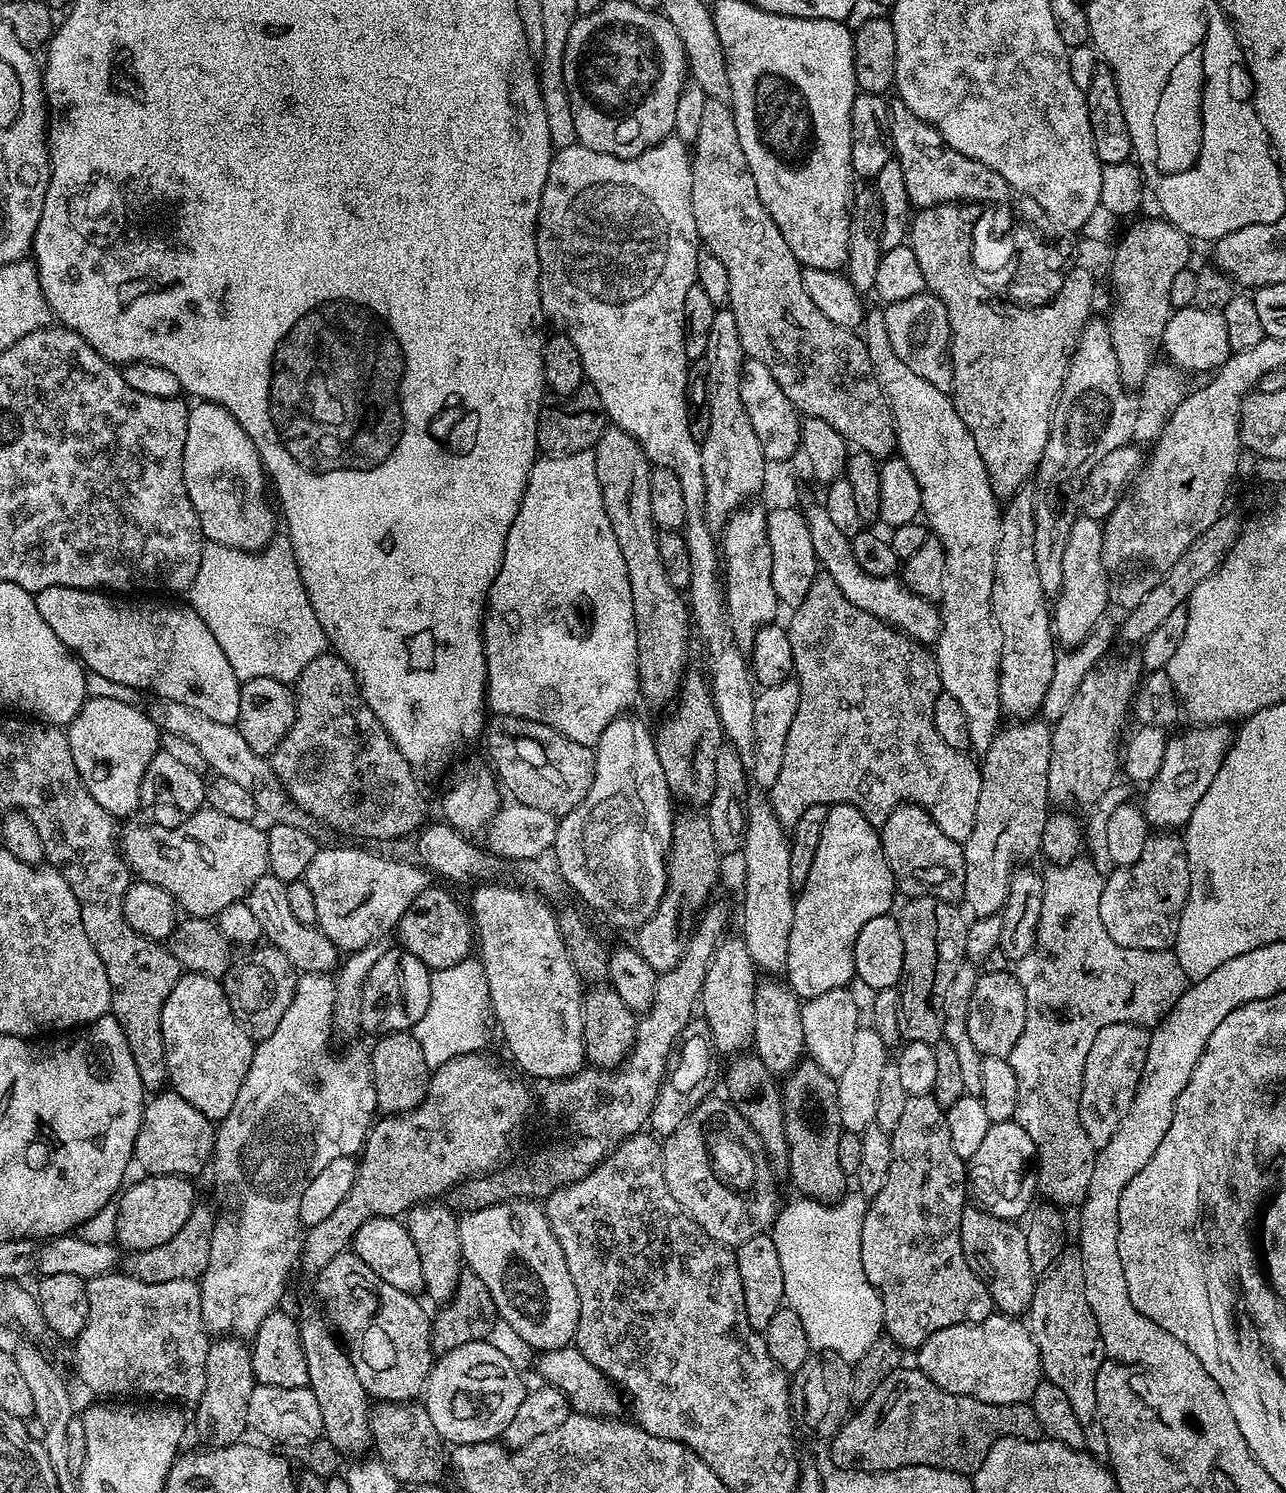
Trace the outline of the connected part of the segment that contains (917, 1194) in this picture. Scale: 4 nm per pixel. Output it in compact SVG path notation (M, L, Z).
M931 1094L909 1096L899 1118L898 1126L890 1135L892 1138L890 1174L886 1174L886 1182L882 1185L882 1190L878 1190L878 1194L871 1197L866 1210L866 1218L862 1222L862 1270L866 1270L866 1278L875 1286L882 1298L884 1332L887 1338L892 1340L901 1350L907 1350L907 1348L915 1350L919 1348L922 1342L926 1342L926 1338L930 1338L930 1334L934 1334L938 1330L946 1330L946 1326L982 1322L988 1316L993 1315L994 1305L990 1298L990 1290L977 1278L974 1270L970 1270L962 1250L960 1227L962 1226L962 1214L966 1207L966 1201L964 1201L964 1196L966 1200L966 1164L965 1161L958 1158L958 1154L954 1154L954 1145L950 1143L947 1111L941 1108L940 1103Z

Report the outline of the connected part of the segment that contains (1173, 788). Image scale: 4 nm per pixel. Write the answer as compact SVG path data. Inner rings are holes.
M1228 724L1192 726L1189 732L1168 736L1166 754L1162 754L1162 767L1146 786L1142 811L1149 825L1156 830L1180 830L1187 824L1194 806L1202 802L1202 794L1210 790L1214 774L1222 766L1228 748L1234 739L1234 732Z

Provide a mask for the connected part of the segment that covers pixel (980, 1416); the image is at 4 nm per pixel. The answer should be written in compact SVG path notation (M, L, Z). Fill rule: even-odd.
M901 1366L896 1371L890 1373L885 1381L878 1386L878 1390L866 1403L868 1413L853 1411L851 1415L845 1419L840 1425L836 1435L831 1437L832 1444L832 1460L837 1469L851 1470L854 1472L889 1472L890 1470L898 1470L906 1466L934 1466L942 1470L950 1470L951 1472L963 1472L965 1474L974 1474L978 1470L978 1466L982 1466L982 1462L986 1458L986 1454L990 1450L990 1446L994 1446L994 1442L998 1442L1007 1436L1017 1436L1019 1440L1038 1440L1041 1439L1042 1433L1040 1423L1034 1414L1031 1403L1027 1404L991 1404L990 1402L982 1402L978 1398L970 1398L969 1396L959 1396L958 1394L950 1394L946 1390L942 1390L937 1384L919 1368L915 1366Z

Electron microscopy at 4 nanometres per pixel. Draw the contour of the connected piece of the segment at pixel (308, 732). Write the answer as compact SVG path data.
M325 650L321 656L314 658L314 662L310 662L310 666L306 666L306 670L302 670L294 682L294 691L296 717L270 757L274 774L278 774L289 798L317 825L325 824L344 836L357 836L360 842L393 842L419 832L426 817L424 796L416 781L417 773L394 746L374 710L370 710L347 662L341 656Z

